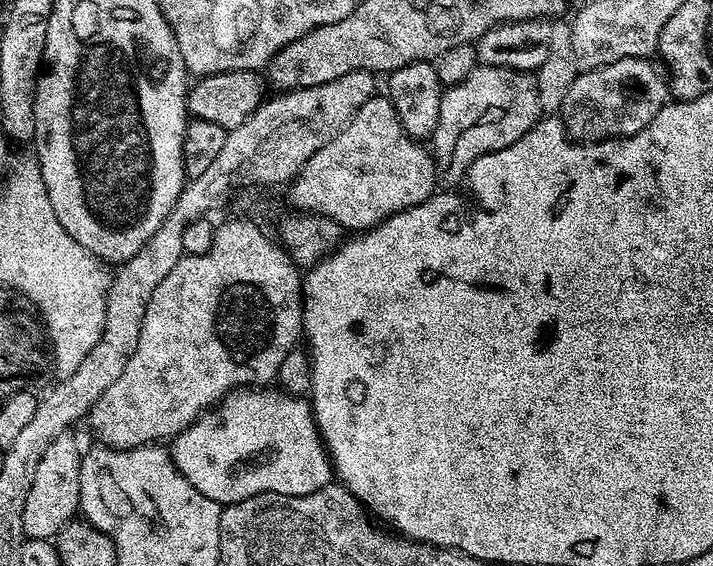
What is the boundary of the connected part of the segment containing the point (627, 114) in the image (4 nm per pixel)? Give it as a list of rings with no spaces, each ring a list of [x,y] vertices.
[[[647,56],[618,58],[618,62],[580,72],[574,82],[570,82],[558,119],[569,137],[577,142],[618,140],[621,136],[638,134],[669,100],[668,74],[659,59]]]

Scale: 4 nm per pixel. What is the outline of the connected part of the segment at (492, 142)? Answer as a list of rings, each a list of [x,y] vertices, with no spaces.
[[[478,66],[462,82],[453,88],[444,89],[442,106],[438,110],[438,126],[430,137],[430,151],[436,162],[436,179],[441,185],[452,186],[455,180],[465,179],[468,167],[482,154],[490,154],[494,150],[506,150],[518,138],[522,138],[541,119],[542,109],[538,102],[538,86],[536,77],[531,72],[519,72],[513,68]]]

